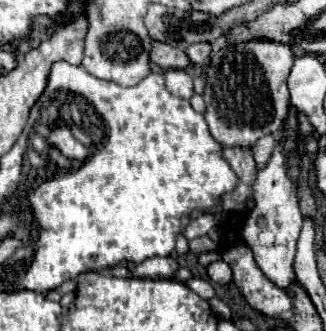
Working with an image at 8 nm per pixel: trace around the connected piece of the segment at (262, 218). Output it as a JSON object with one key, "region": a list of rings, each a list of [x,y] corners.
{"region":[[[281,144],[275,148],[271,154],[267,166],[257,174],[257,180],[253,184],[253,198],[255,198],[255,210],[249,214],[249,218],[243,224],[241,238],[245,244],[253,250],[257,266],[263,270],[263,274],[283,288],[285,292],[291,290],[295,284],[297,276],[293,270],[293,260],[295,260],[295,248],[297,248],[297,238],[303,228],[303,216],[299,212],[299,202],[295,196],[295,186],[285,174],[285,154]]]}

